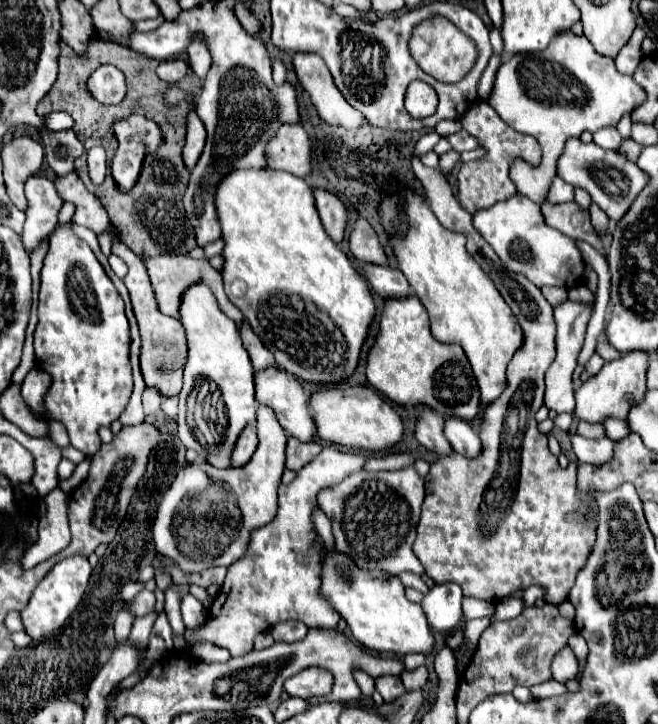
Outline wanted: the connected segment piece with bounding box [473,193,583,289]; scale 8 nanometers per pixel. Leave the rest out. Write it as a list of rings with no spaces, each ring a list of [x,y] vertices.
[[[517,193],[489,209],[479,209],[473,215],[473,227],[495,249],[509,271],[523,273],[537,287],[557,285],[569,289],[581,283],[583,259],[577,251],[577,245],[561,231],[547,227],[541,215],[541,207],[531,199],[525,199],[525,195]]]

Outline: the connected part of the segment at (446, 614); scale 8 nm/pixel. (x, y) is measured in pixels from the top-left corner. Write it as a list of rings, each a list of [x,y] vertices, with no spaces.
[[[443,583],[429,589],[429,593],[421,601],[429,625],[443,633],[451,633],[459,629],[463,619],[461,599],[463,593],[457,583]]]

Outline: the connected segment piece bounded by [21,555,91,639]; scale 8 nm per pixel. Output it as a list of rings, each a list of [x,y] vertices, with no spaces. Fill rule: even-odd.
[[[71,555],[71,557],[65,557],[65,559],[57,561],[53,565],[53,569],[39,581],[39,585],[35,587],[35,591],[31,595],[31,601],[21,611],[21,619],[23,619],[25,631],[33,639],[39,639],[39,637],[45,637],[51,631],[59,629],[65,623],[65,619],[79,605],[79,601],[81,601],[81,597],[83,597],[83,593],[87,589],[89,577],[91,577],[91,565],[89,565],[87,557]]]

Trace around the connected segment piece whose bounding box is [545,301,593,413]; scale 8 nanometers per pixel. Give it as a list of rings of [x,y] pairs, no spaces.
[[[563,301],[553,309],[553,317],[557,323],[557,357],[553,365],[549,367],[545,375],[545,405],[557,413],[573,413],[575,409],[575,399],[573,399],[573,385],[571,385],[571,375],[573,369],[577,367],[577,357],[583,347],[587,323],[591,317],[593,301],[591,303],[573,303],[573,301]]]

